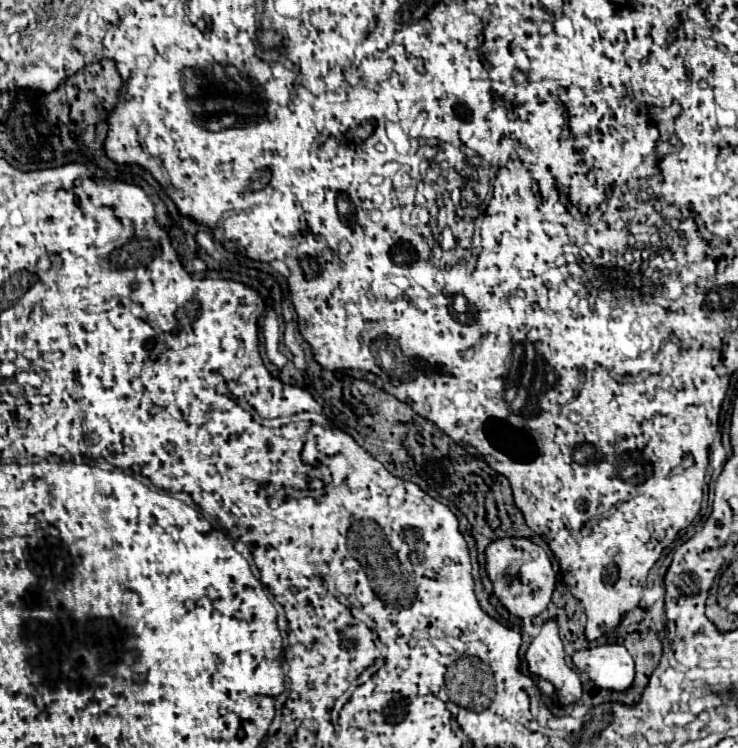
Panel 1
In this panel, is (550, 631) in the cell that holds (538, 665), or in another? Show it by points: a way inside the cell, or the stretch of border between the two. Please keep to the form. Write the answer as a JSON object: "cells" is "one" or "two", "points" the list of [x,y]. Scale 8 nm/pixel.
{"cells":"one","points":[[553,662]]}

